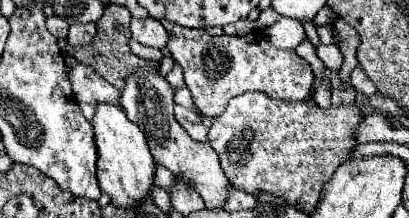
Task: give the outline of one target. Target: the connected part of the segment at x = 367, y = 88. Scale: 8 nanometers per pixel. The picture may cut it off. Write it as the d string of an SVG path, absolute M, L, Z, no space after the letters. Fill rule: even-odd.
M360 65L350 73L350 83L354 85L356 91L360 91L360 93L364 93L364 95L368 95L368 97L372 97L372 95L378 93L376 87L374 87L374 83L368 79L368 75L364 73L364 69L362 69Z

